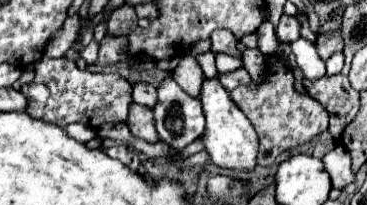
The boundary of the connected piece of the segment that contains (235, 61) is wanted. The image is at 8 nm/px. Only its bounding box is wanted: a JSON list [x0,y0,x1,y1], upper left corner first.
[217,55,243,73]

